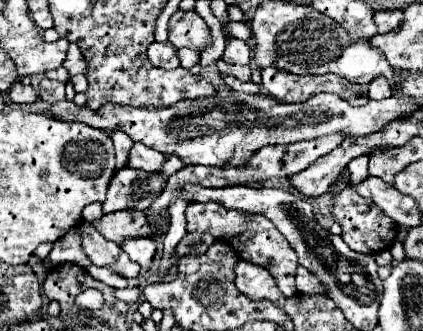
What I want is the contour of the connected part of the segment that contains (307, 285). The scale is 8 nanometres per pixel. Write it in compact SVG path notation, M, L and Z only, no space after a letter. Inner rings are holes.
M299 266L297 268L297 290L301 294L325 294L325 288L321 286L321 282L317 280L317 276L313 276L307 268Z

